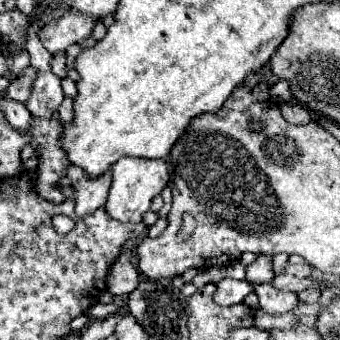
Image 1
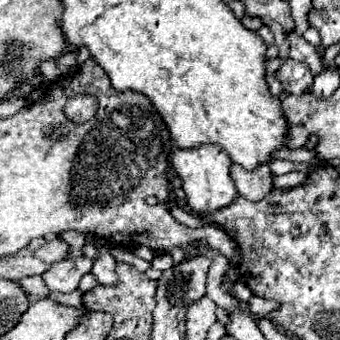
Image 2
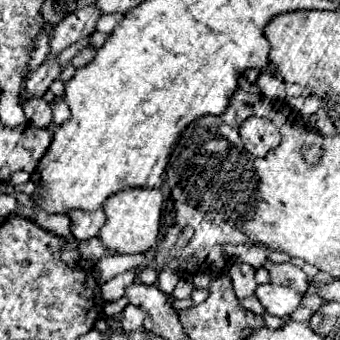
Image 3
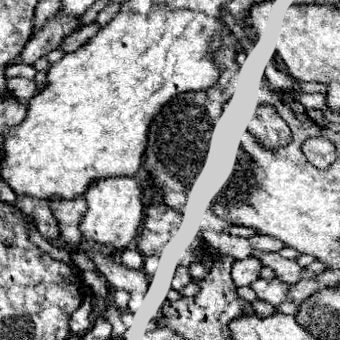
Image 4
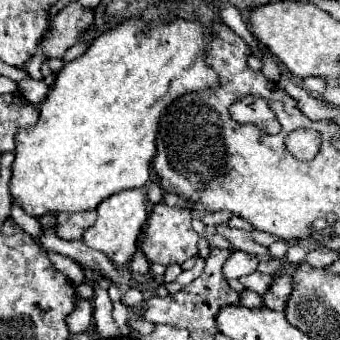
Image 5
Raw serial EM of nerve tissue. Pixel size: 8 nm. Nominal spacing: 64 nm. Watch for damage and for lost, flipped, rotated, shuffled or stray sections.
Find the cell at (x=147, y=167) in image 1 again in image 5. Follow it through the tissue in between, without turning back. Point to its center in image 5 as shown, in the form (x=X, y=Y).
(x=121, y=217)

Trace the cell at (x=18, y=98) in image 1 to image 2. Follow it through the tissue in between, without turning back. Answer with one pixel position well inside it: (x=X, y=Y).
(x=300, y=50)

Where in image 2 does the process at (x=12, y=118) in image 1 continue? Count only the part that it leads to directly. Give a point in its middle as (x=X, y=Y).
(x=325, y=84)

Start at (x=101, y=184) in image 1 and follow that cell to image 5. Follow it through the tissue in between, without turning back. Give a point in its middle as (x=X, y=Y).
(x=71, y=226)

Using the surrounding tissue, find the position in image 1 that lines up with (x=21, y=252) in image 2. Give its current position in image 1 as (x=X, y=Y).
(x=315, y=269)

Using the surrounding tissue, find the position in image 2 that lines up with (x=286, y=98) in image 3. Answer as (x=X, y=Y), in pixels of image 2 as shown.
(x=51, y=72)

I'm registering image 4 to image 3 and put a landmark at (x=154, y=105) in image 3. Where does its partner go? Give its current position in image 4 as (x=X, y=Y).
(x=142, y=87)

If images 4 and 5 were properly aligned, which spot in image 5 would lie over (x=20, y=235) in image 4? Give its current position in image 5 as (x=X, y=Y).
(x=28, y=239)

